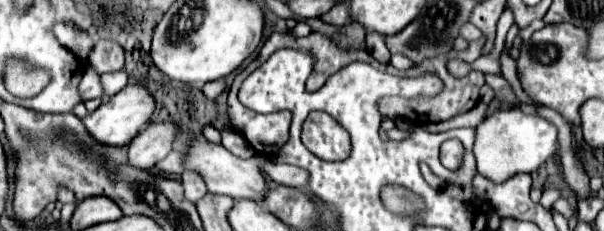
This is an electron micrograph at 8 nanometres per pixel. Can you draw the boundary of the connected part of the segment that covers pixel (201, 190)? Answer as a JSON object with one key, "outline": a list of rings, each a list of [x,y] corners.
{"outline":[[[182,173],[182,187],[184,187],[184,197],[188,201],[198,201],[206,193],[206,185],[202,179],[196,177],[196,173]]]}

